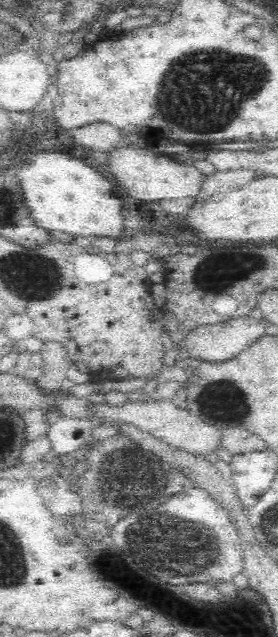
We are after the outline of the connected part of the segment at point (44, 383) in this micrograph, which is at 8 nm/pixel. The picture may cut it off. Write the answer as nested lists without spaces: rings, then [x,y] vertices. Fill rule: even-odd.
[[[43,341],[40,352],[43,369],[35,381],[37,386],[47,392],[65,388],[69,384],[66,374],[71,363],[69,353],[57,341]]]

